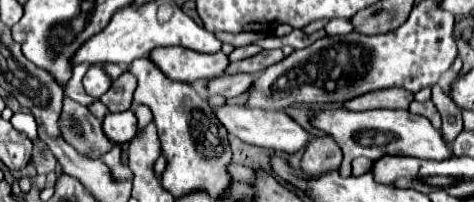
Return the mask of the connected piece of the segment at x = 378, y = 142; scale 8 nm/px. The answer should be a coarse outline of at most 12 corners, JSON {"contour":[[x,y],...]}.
{"contour":[[316,111],[312,127],[356,157],[448,159],[440,131],[410,111]]}

